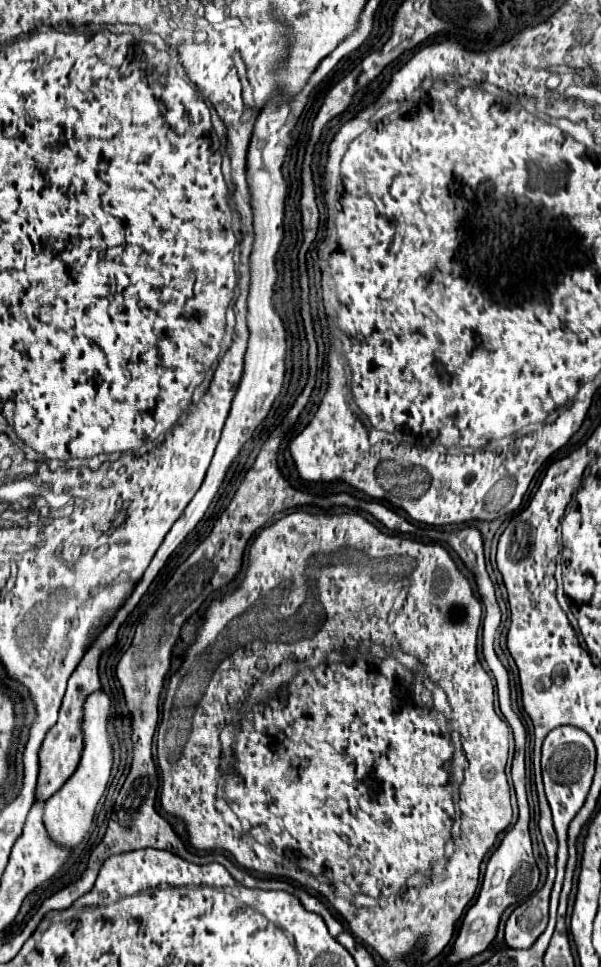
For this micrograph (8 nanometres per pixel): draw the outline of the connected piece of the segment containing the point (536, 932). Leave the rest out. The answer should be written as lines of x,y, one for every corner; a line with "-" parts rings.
549,875
543,889
519,905
505,925
505,941
511,949
527,949
547,927
549,893
553,887
553,877

